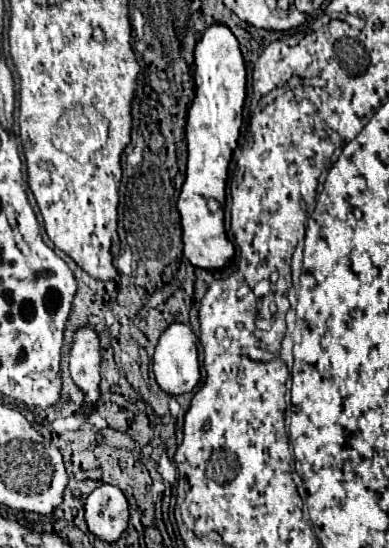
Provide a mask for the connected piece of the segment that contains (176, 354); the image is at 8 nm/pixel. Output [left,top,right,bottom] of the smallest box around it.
[154,323,200,395]

